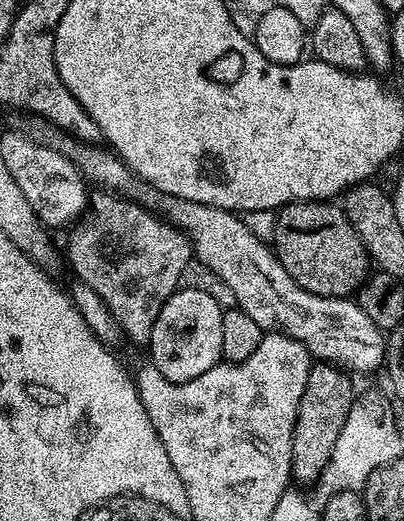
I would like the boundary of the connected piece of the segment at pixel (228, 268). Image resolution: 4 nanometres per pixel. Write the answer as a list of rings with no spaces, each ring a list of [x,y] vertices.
[[[53,128],[51,132],[46,137],[46,144],[73,161],[85,182],[137,201],[144,208],[155,211],[175,229],[181,229],[192,244],[195,260],[200,260],[214,276],[224,280],[225,287],[236,296],[235,304],[246,311],[246,315],[250,315],[260,329],[298,339],[298,343],[302,343],[315,360],[336,364],[352,373],[366,373],[385,362],[385,334],[362,311],[360,305],[351,298],[318,296],[298,287],[286,267],[282,267],[273,246],[258,239],[258,235],[246,227],[243,216],[228,209],[215,209],[163,193],[137,179],[111,148],[99,149],[99,144],[77,141],[62,129]]]

